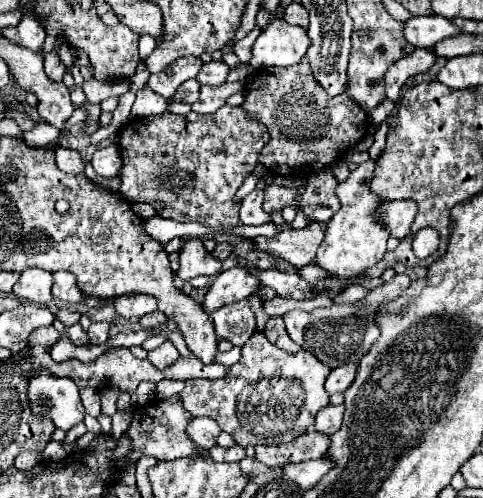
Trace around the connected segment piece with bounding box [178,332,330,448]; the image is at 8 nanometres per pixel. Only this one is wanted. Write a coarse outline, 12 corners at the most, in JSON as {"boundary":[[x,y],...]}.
{"boundary":[[262,332],[226,378],[178,394],[240,446],[286,444],[330,404],[330,368]]}

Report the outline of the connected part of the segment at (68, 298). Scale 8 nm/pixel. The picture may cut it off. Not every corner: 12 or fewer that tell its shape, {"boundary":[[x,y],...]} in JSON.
{"boundary":[[56,272],[52,296],[80,304],[84,296],[70,272]]}

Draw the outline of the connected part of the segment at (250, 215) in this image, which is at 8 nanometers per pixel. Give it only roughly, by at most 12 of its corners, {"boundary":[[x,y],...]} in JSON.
{"boundary":[[252,190],[240,208],[240,222],[272,222],[262,210],[264,190]]}

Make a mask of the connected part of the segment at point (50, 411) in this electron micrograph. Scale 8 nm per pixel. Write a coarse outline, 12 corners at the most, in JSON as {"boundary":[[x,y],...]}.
{"boundary":[[38,370],[30,408],[68,432],[84,420],[78,386]]}

